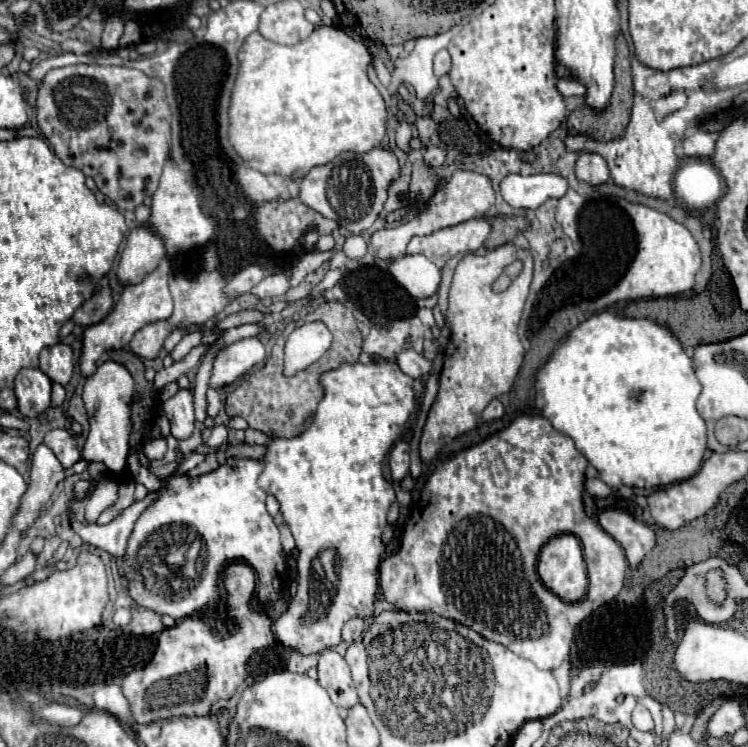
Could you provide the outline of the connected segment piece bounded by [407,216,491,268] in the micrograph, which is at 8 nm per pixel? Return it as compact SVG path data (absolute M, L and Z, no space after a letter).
M485 216L473 218L463 224L433 232L431 236L423 238L415 236L407 246L407 254L423 254L437 268L443 268L451 256L459 252L479 250L485 244L489 232L491 232L491 222Z

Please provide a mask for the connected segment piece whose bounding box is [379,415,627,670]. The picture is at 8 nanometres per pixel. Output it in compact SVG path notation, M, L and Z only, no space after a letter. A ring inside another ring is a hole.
M521 415L517 417L507 428L499 430L497 434L493 434L491 438L479 442L477 446L471 446L463 452L459 452L455 458L443 462L437 466L437 470L431 474L431 478L427 480L425 488L423 488L423 512L419 516L419 522L415 524L415 530L405 530L403 532L403 540L401 540L401 548L397 550L395 556L387 558L381 562L379 566L379 586L383 590L383 598L387 602L391 602L397 610L403 610L403 612L435 612L439 616L445 616L445 618L451 618L475 632L479 632L483 638L487 640L493 640L493 642L499 642L507 648L511 648L511 652L515 652L517 656L521 658L527 658L527 660L533 660L539 668L545 668L545 670L551 670L551 668L557 668L563 660L569 658L569 652L571 652L571 646L573 646L573 634L575 634L575 628L599 606L603 606L605 602L613 600L619 590L623 588L623 582L625 582L625 572L627 572L627 558L625 558L625 552L623 548L619 546L619 542L615 542L611 536L607 536L607 532L603 532L603 528L599 524L595 524L587 512L585 512L585 506L583 506L583 482L585 482L585 470L587 470L587 458L575 448L573 440L559 434L547 419L541 415ZM557 534L573 534L581 540L583 544L583 554L587 565L587 575L589 582L589 592L583 600L575 602L575 604L567 604L563 602L561 598L557 598L555 594L551 594L543 582L539 580L537 576L537 568L535 568L535 562L537 562L537 556L539 556L539 550L541 546L557 536Z

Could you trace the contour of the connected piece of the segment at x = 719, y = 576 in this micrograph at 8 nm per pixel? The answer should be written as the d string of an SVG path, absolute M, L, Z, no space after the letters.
M715 568L715 570L709 570L707 578L705 578L705 592L707 592L707 598L709 602L713 602L715 606L721 606L729 594L729 586L727 586L727 580L725 580L725 574L721 568Z

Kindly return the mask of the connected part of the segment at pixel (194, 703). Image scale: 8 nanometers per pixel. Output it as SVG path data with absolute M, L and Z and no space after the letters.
M233 562L223 572L227 592L227 614L231 614L233 630L221 634L199 616L185 618L173 628L159 634L157 650L151 662L125 676L123 694L135 712L137 724L151 724L175 716L209 716L217 700L229 700L247 676L247 662L257 652L273 644L269 630L271 618L251 608L255 594L255 572L243 562Z

